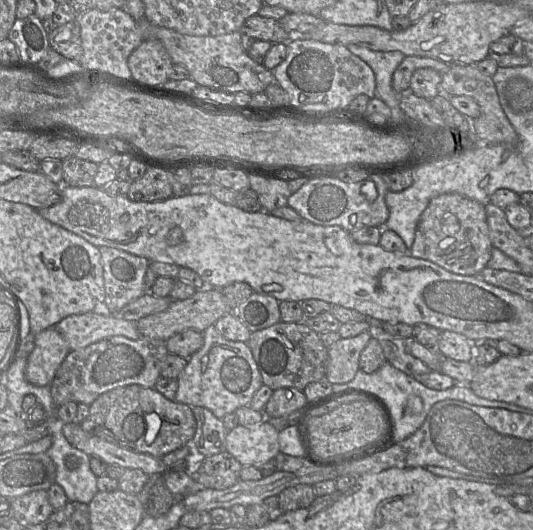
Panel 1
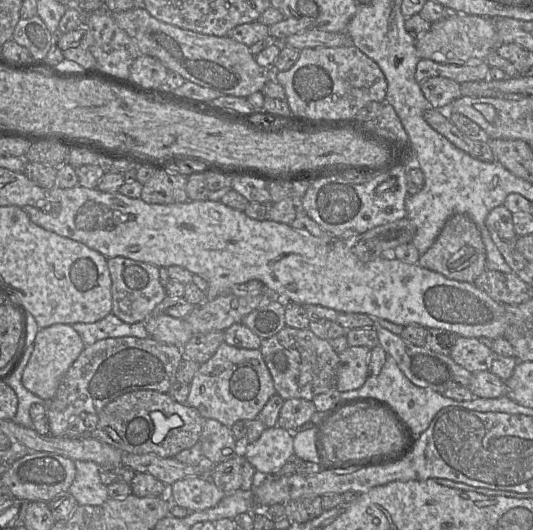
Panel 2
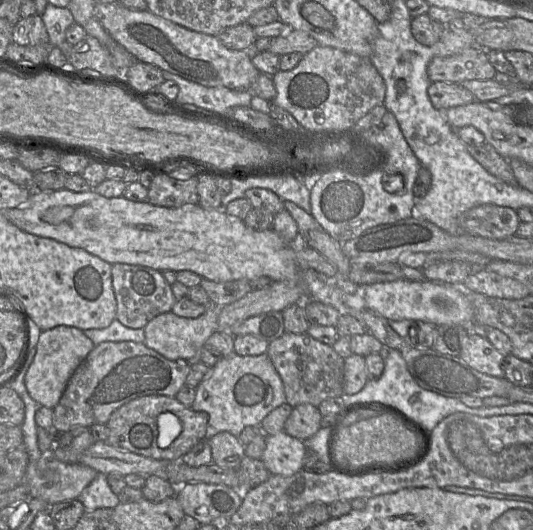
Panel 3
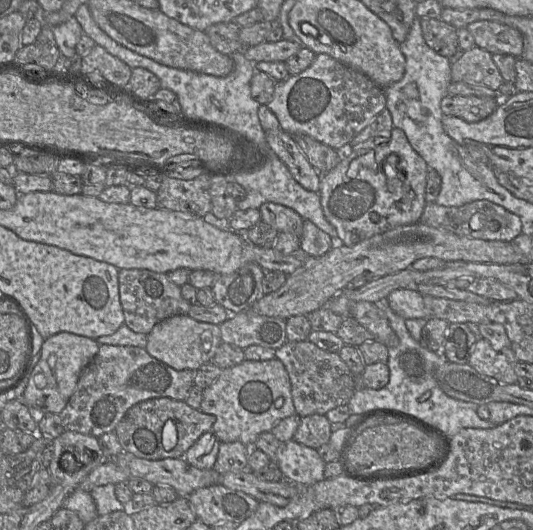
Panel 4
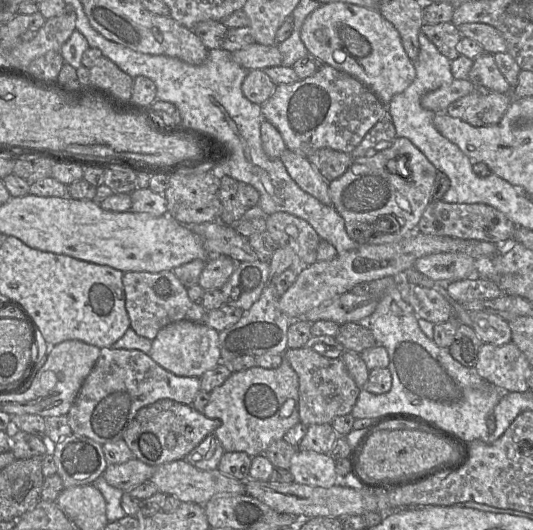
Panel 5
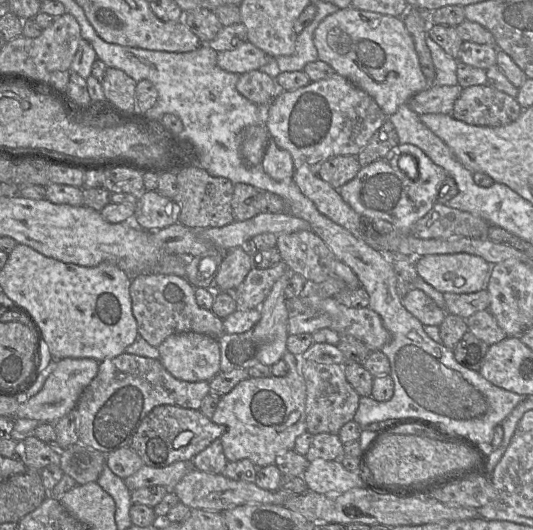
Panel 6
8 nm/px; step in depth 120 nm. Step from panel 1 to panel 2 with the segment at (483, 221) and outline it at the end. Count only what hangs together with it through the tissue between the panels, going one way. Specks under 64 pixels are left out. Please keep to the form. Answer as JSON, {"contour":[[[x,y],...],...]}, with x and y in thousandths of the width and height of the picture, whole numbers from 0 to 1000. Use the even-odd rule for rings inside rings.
{"contour":[[[850,406],[812,462],[786,485],[784,500],[842,526],[887,534],[912,509],[912,472],[893,423],[876,406]]]}

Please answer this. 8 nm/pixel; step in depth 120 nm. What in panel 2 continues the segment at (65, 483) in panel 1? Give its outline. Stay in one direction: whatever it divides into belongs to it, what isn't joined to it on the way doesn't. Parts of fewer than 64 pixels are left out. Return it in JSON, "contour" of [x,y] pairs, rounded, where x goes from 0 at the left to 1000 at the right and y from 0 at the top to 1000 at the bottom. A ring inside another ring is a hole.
{"contour":[[[139,870],[143,896],[128,926],[146,953],[191,955],[205,942],[201,917],[188,904],[186,877],[173,870]]]}

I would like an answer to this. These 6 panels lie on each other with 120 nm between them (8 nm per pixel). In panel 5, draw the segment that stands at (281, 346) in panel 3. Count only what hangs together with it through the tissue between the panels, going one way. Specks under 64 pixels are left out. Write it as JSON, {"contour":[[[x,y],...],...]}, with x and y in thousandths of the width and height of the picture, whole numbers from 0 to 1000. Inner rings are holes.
{"contour":[[[574,653],[540,657],[531,668],[561,713],[561,787],[574,806],[612,800],[634,785],[659,781],[672,753],[675,732],[653,704],[638,675],[614,675]]]}

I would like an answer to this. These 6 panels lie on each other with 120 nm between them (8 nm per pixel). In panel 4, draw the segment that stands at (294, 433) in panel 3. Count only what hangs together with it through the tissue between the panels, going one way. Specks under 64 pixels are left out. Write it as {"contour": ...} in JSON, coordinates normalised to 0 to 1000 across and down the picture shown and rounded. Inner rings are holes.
{"contour":[[[585,781],[565,789],[550,830],[595,849],[617,836],[623,813],[625,802],[610,783]]]}

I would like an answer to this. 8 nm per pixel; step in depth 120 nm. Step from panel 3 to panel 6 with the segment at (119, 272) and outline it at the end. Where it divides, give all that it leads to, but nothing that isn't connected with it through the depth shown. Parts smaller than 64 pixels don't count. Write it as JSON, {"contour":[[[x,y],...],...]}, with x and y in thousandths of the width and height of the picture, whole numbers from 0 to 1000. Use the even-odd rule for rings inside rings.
{"contour":[[[259,519],[246,525],[242,545],[259,630],[291,657],[328,630],[362,626],[405,640],[422,630],[417,602],[396,585],[371,577],[366,543],[347,525],[328,519]]]}

